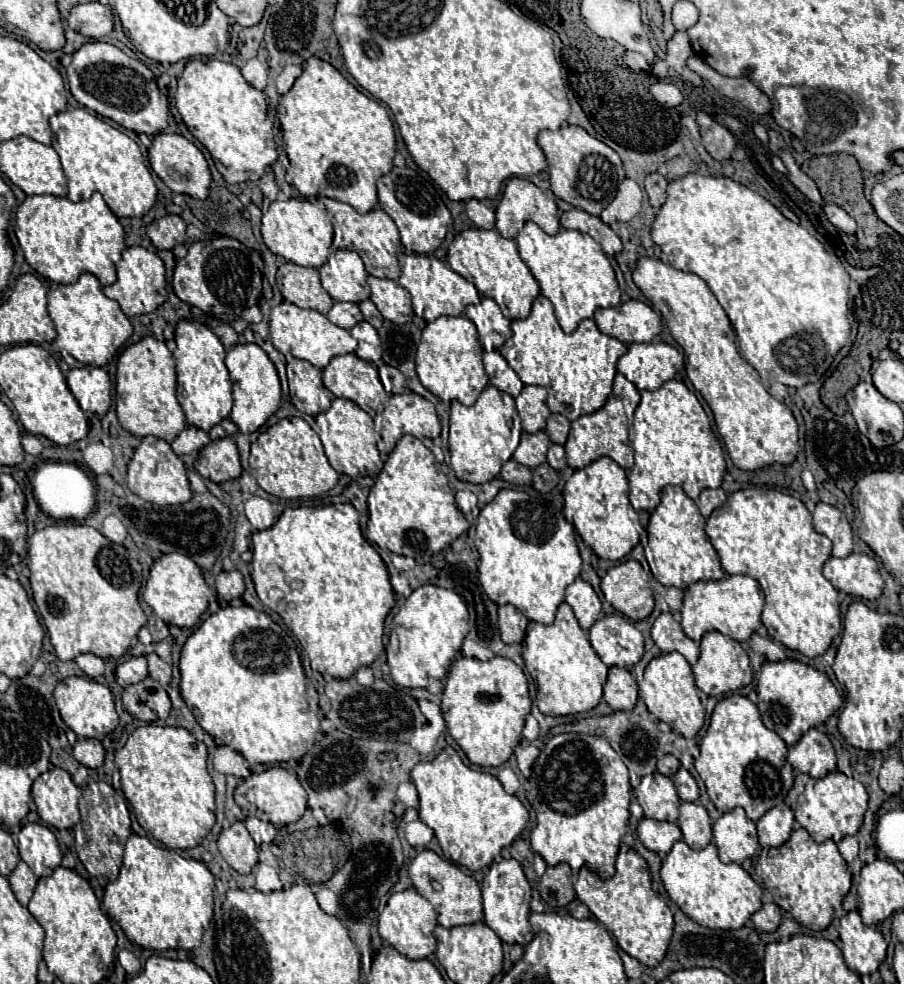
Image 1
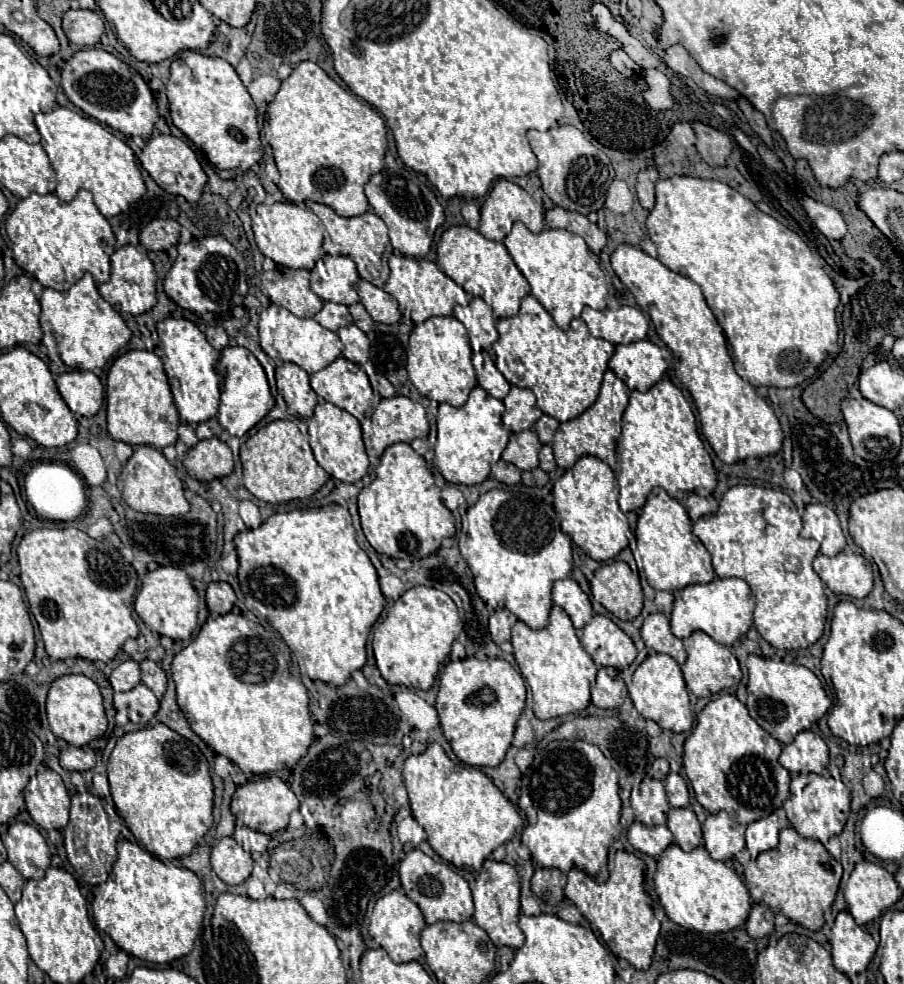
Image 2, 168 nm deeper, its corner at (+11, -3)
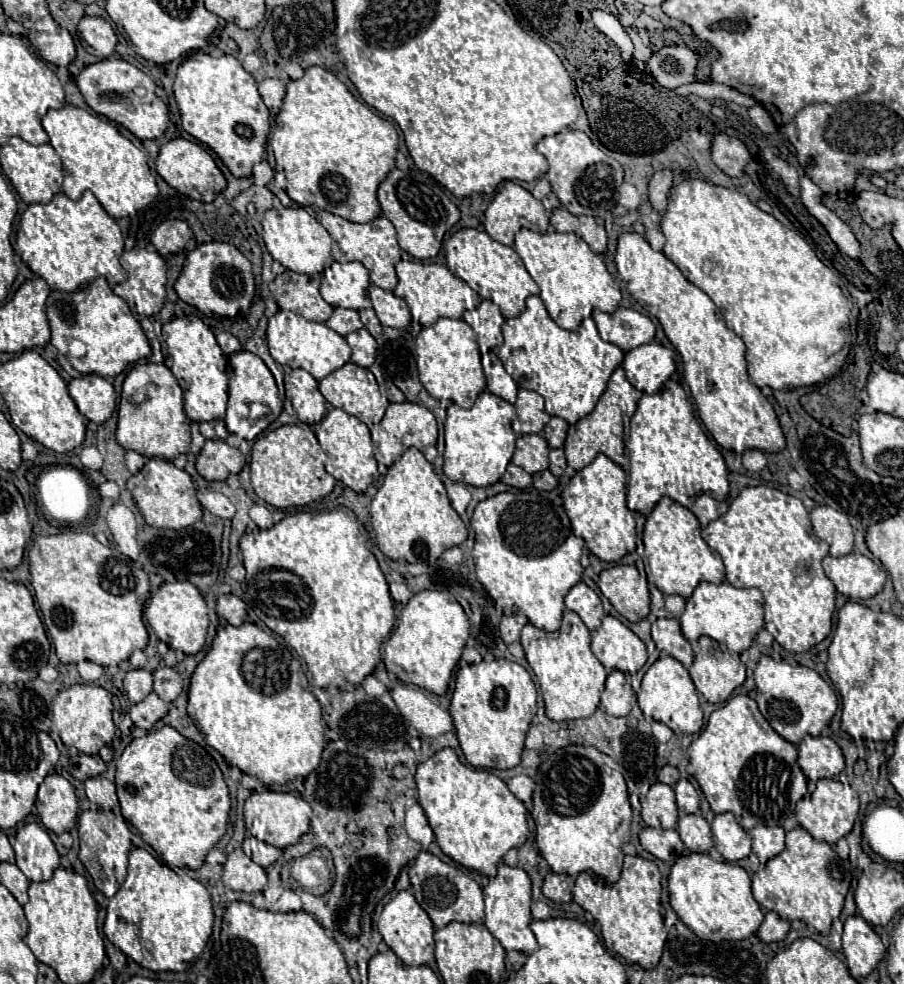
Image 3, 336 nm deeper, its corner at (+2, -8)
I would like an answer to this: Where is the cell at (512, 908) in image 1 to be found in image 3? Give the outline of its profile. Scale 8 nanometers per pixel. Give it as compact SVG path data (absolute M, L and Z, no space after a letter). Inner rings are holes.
M505 863L497 865L497 877L489 881L489 885L483 889L485 897L485 921L483 925L499 939L499 943L507 951L521 951L521 953L533 953L537 951L537 941L533 937L533 931L529 929L531 923L531 881L527 873L519 867L509 867Z

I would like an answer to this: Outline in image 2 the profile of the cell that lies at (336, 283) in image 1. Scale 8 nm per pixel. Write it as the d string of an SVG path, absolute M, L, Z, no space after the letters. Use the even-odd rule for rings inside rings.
M324 256L316 262L310 286L314 294L318 294L324 302L336 302L336 304L356 304L358 292L356 282L360 280L356 264L348 256Z

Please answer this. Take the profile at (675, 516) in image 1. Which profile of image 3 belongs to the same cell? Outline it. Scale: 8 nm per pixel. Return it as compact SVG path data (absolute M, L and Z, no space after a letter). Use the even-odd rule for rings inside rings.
M661 497L661 501L655 505L655 509L645 521L642 540L645 547L642 559L648 581L657 589L661 589L661 593L689 597L695 591L695 587L703 581L715 585L723 583L725 567L719 553L703 541L697 517L673 499Z

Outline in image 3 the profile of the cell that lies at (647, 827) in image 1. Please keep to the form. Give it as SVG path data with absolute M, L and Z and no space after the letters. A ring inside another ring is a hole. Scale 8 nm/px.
M645 827L639 833L639 841L645 851L649 851L653 857L661 859L667 865L673 865L677 861L677 857L681 857L685 853L685 845L675 829Z

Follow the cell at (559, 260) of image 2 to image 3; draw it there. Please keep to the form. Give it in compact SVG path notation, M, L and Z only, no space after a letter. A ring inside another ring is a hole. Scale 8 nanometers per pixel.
M521 229L515 235L513 249L525 263L525 269L539 285L543 299L551 319L567 329L573 331L581 325L583 319L591 317L593 309L601 309L605 313L613 313L621 301L621 291L613 277L609 275L603 259L595 255L589 245L579 239L575 233L533 233L529 229Z

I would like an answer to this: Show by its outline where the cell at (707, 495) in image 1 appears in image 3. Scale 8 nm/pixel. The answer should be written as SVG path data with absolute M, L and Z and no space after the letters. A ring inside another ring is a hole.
M699 495L695 505L691 507L691 511L699 519L701 527L707 527L711 521L715 521L717 517L721 517L727 511L727 503L715 501L711 495Z

